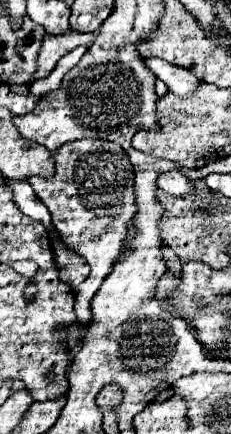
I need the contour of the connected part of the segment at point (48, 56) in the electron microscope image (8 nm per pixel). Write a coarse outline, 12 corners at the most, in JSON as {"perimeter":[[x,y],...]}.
{"perimeter":[[96,33],[46,35],[38,53],[36,79],[48,77],[62,55],[90,45]]}

